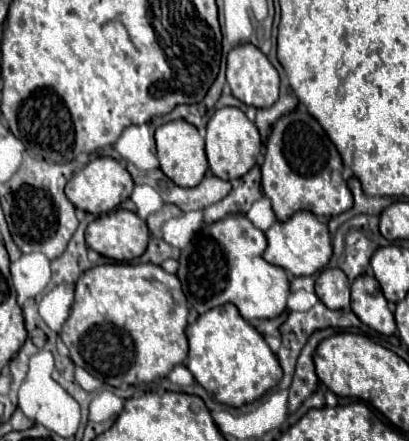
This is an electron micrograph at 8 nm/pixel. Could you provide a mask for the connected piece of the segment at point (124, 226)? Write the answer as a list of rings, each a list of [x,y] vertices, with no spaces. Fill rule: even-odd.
[[[118,208],[116,212],[108,212],[108,214],[98,216],[86,228],[86,244],[92,250],[96,250],[102,256],[112,258],[112,260],[132,260],[132,258],[138,258],[140,254],[144,254],[144,250],[148,246],[148,240],[150,240],[150,230],[148,230],[146,222],[142,218],[138,218],[134,212],[122,210],[122,208]]]

